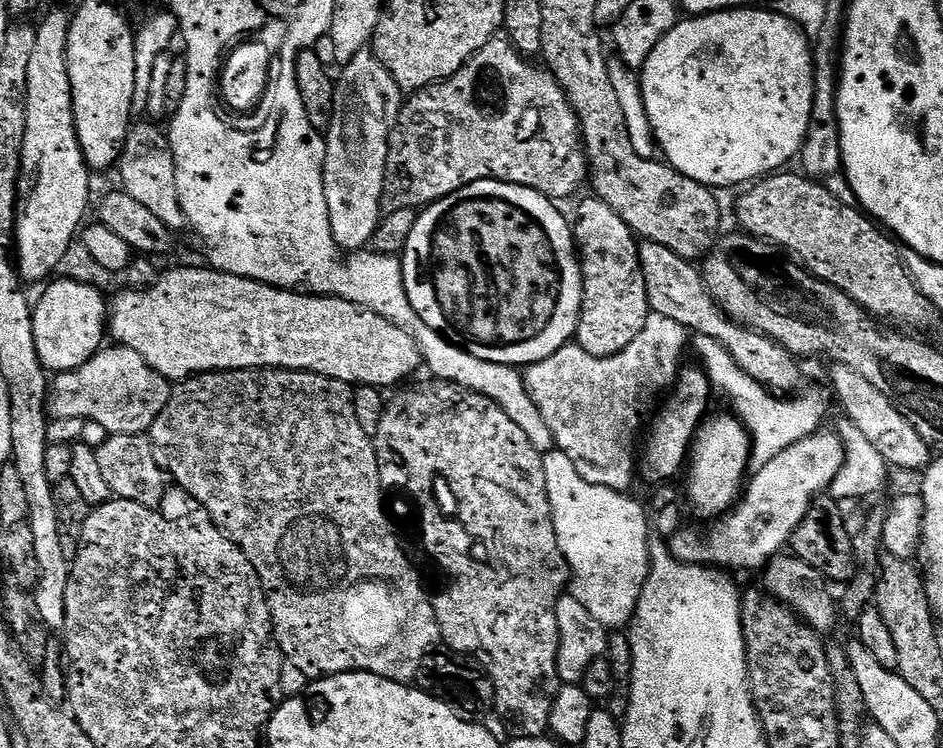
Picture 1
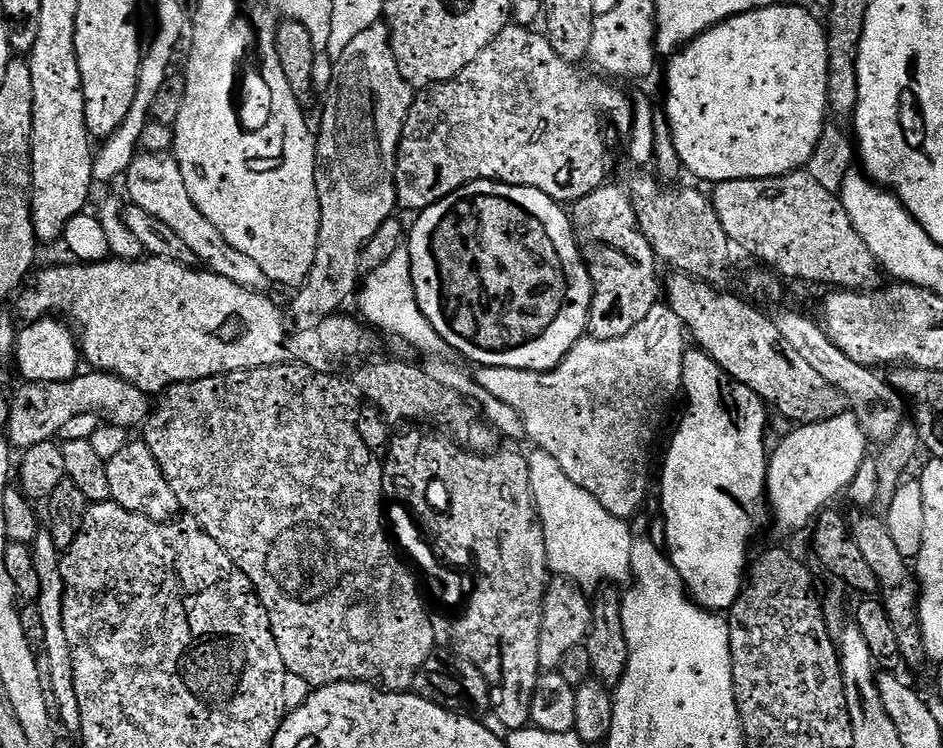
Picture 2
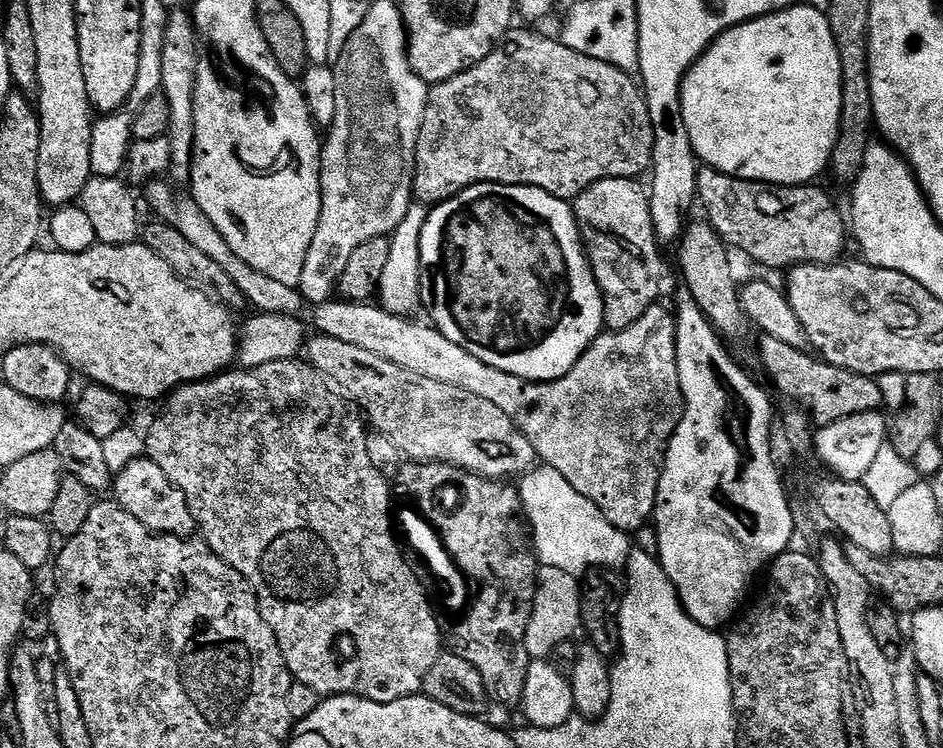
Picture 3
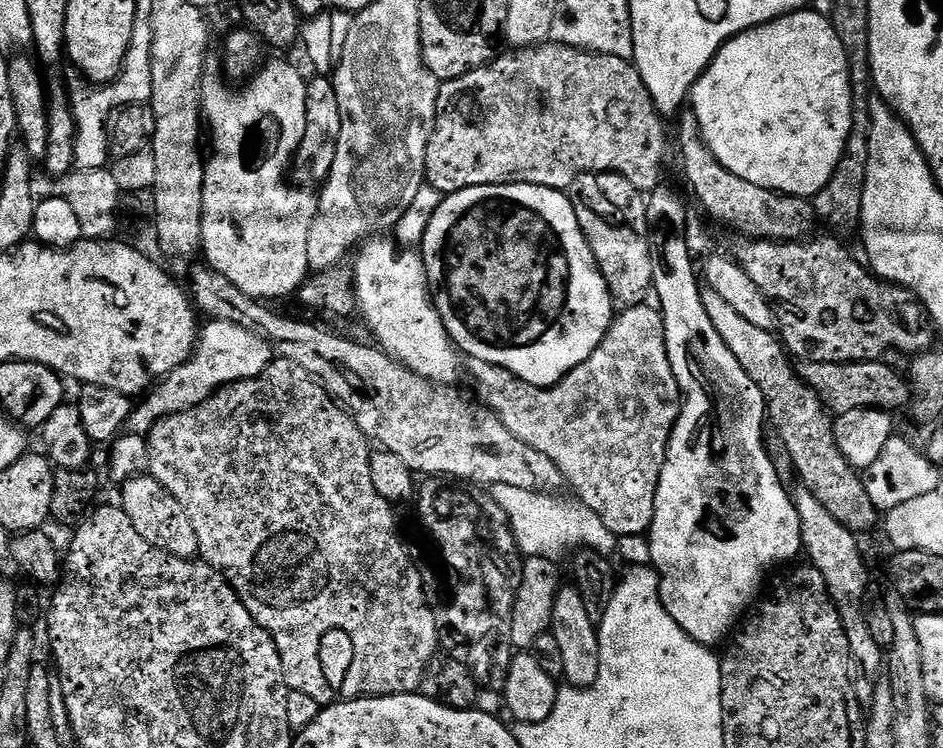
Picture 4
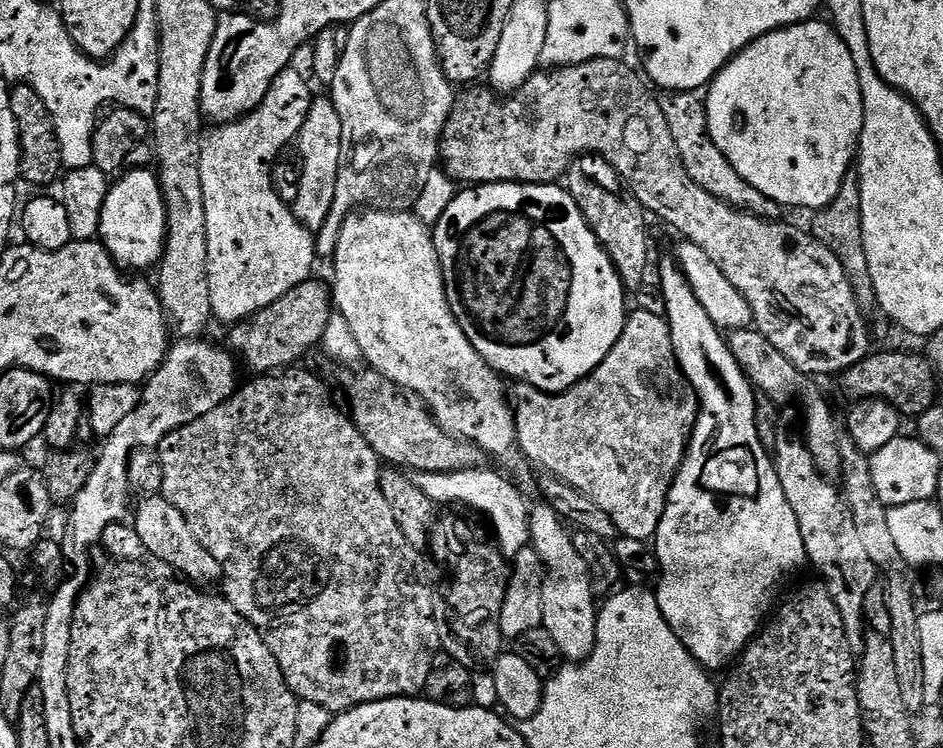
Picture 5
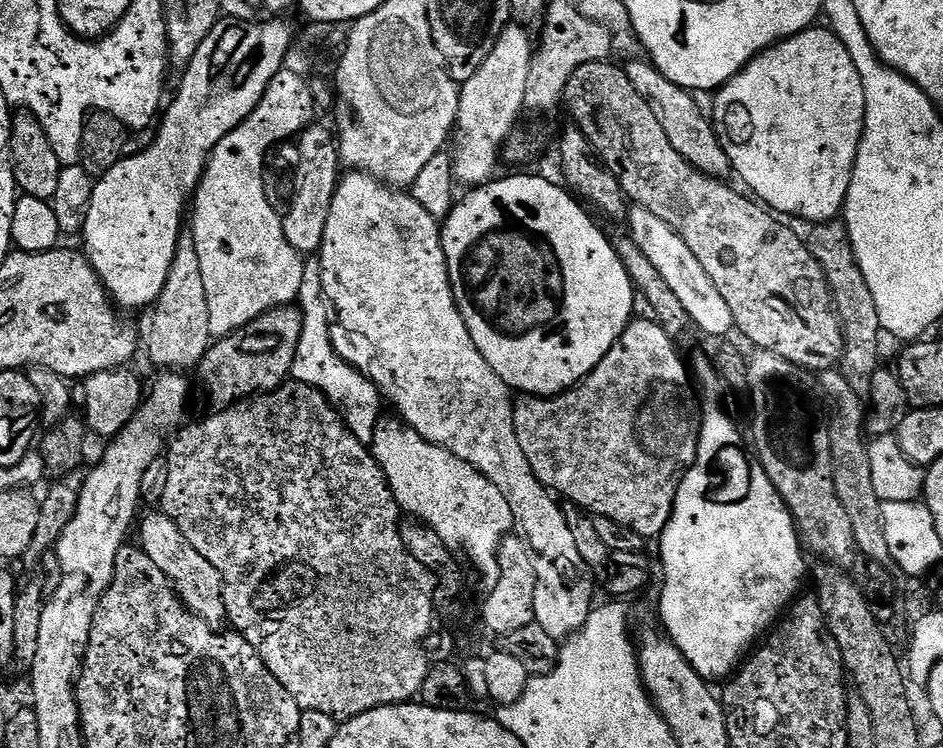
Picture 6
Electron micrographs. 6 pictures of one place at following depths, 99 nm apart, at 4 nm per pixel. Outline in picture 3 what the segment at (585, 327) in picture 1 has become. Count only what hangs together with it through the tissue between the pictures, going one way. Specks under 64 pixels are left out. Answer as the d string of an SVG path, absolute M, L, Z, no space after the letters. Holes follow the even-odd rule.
M619 176L594 182L571 201L572 212L580 230L580 239L588 258L588 264L604 299L604 328L609 332L621 332L630 327L646 310L657 303L660 283L664 280L664 260L660 257L661 245L652 225L652 215L648 205L649 193L639 188L635 179Z

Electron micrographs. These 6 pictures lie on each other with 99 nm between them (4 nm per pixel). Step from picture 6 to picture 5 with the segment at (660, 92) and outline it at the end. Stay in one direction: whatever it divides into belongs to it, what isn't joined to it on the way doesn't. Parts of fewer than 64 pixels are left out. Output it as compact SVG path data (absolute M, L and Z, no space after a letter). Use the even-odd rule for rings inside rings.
M665 91L659 97L660 109L662 114L666 114L666 126L670 126L670 134L674 134L674 146L678 146L678 158L682 158L686 174L690 174L690 178L698 182L702 190L714 194L714 198L725 200L736 208L743 208L745 212L753 212L762 220L777 219L781 215L779 212L782 212L782 206L766 198L762 190L754 190L754 186L750 186L750 182L746 182L746 178L742 178L742 174L738 174L738 170L730 166L726 154L722 154L722 150L718 150L718 146L714 144L714 138L708 133L708 115L704 100L696 96L699 95L695 91Z

